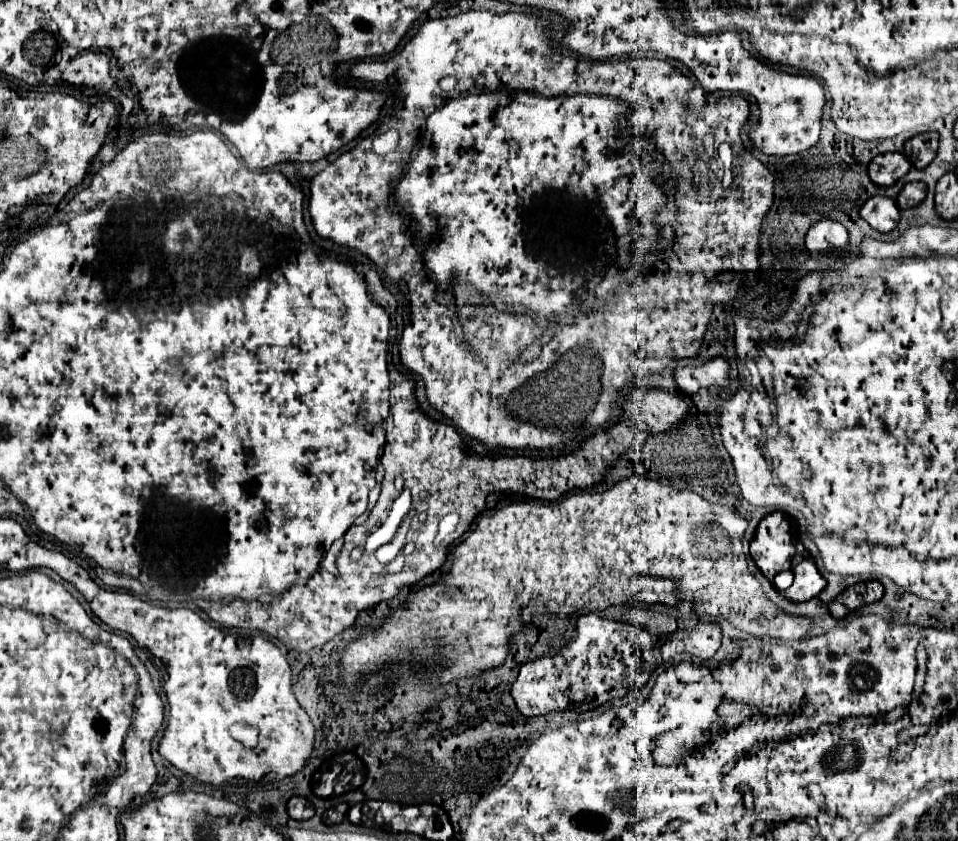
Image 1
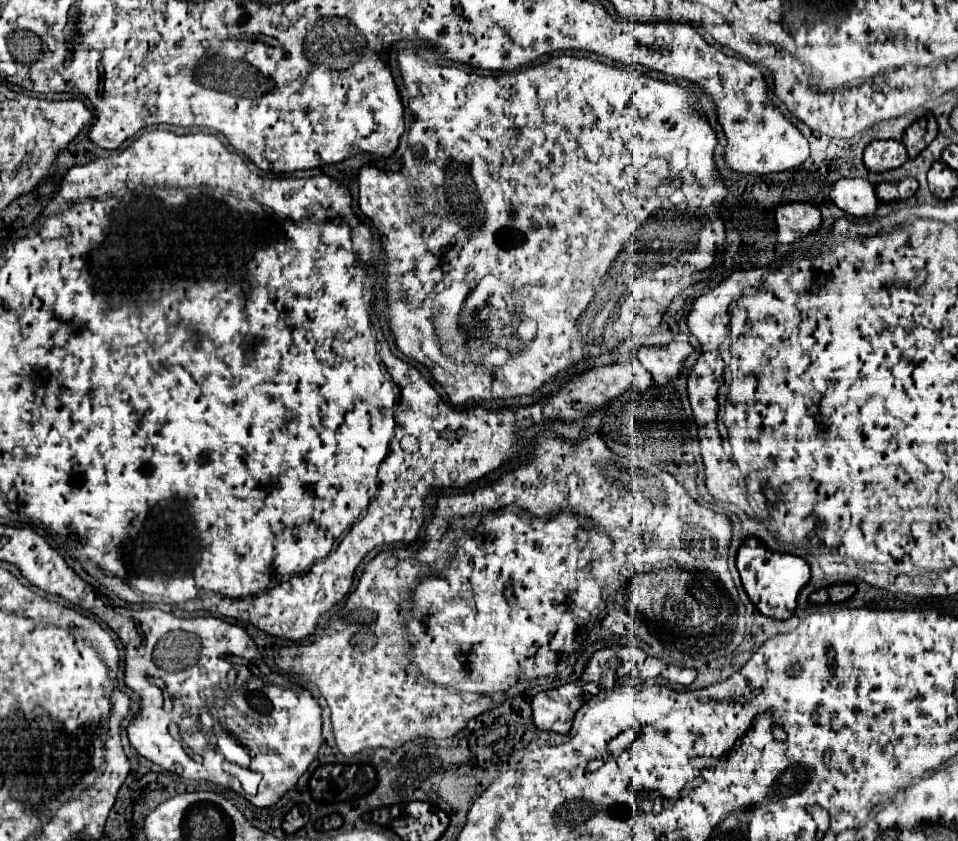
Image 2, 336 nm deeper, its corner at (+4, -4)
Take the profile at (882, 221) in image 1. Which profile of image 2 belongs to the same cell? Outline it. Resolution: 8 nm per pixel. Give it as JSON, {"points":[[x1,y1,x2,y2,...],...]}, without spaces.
{"points":[[838,179,838,183,830,187,830,199,836,207,854,217,872,215,878,207,878,197,868,179]]}

